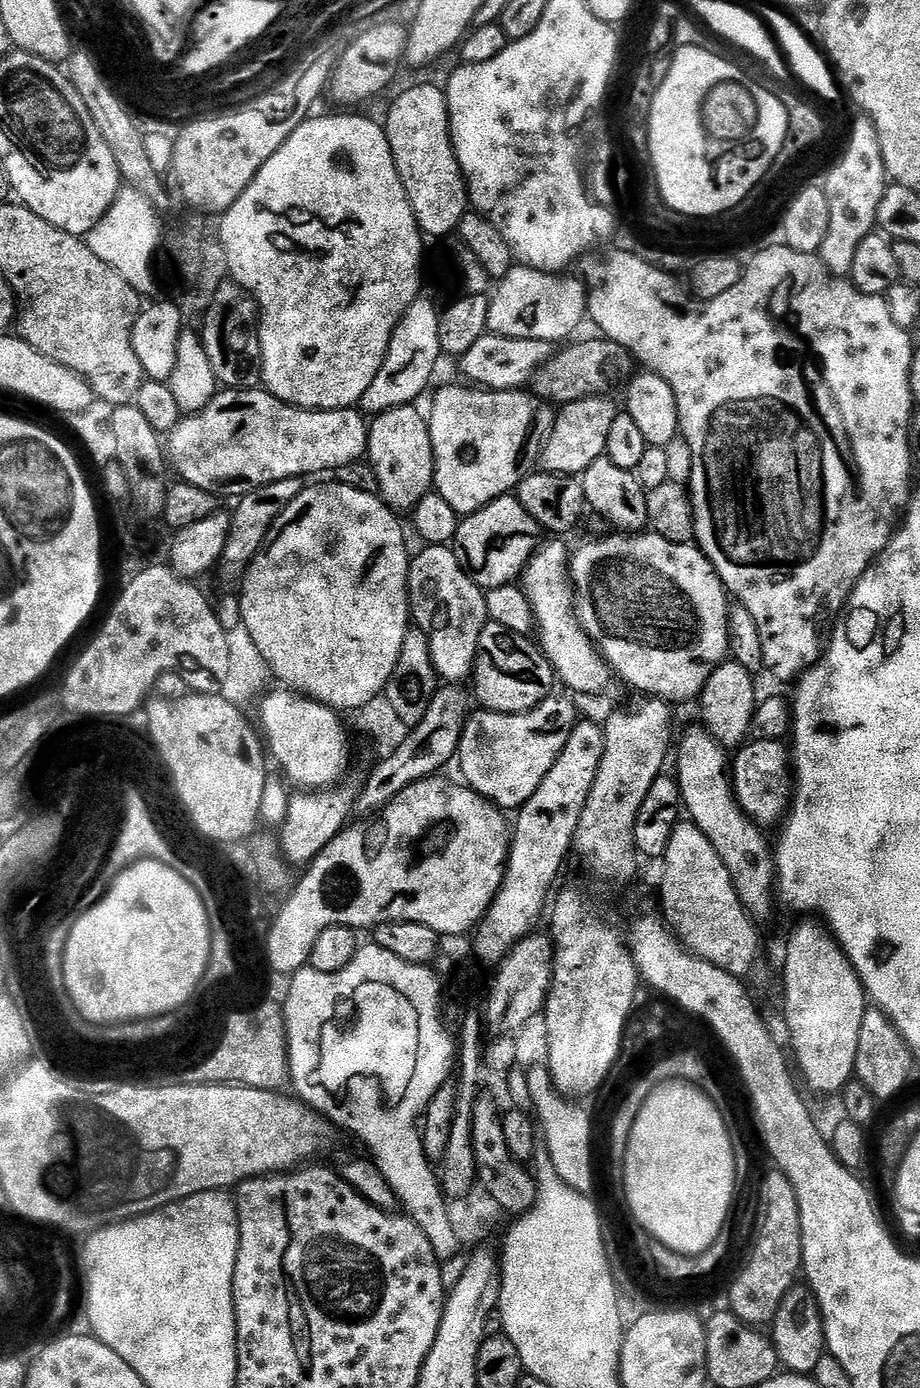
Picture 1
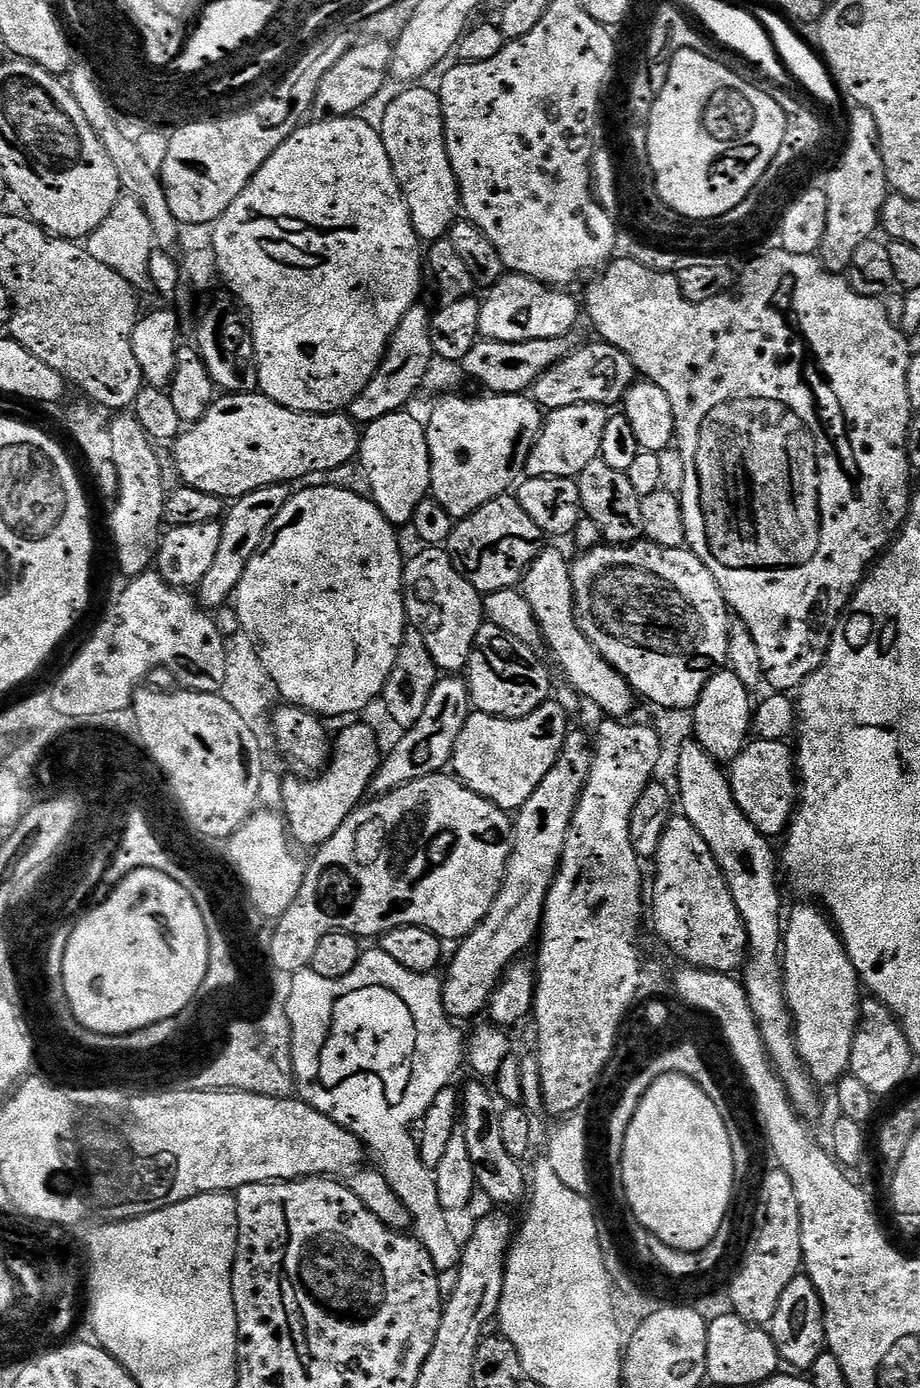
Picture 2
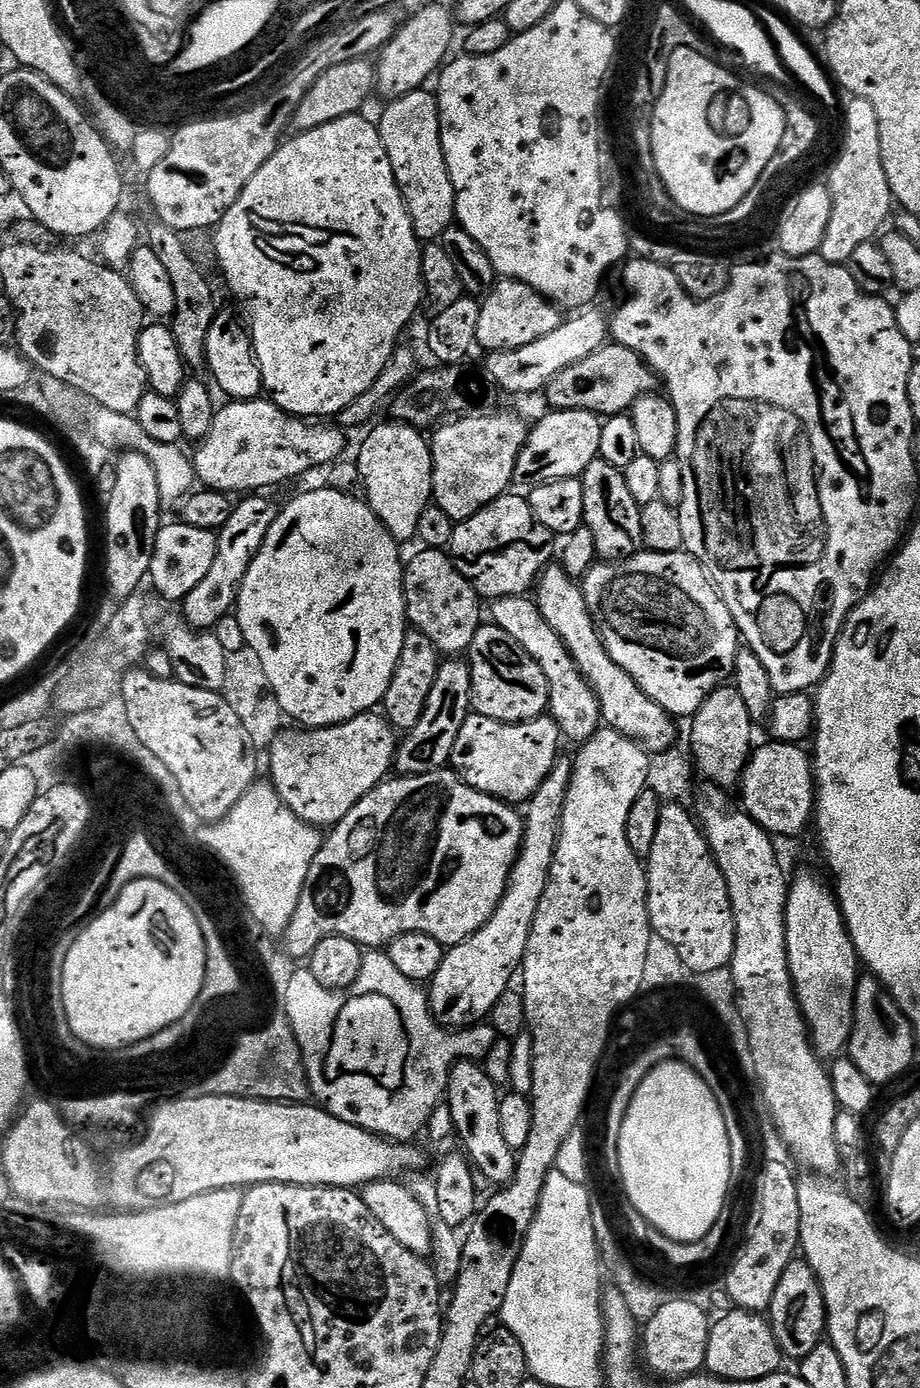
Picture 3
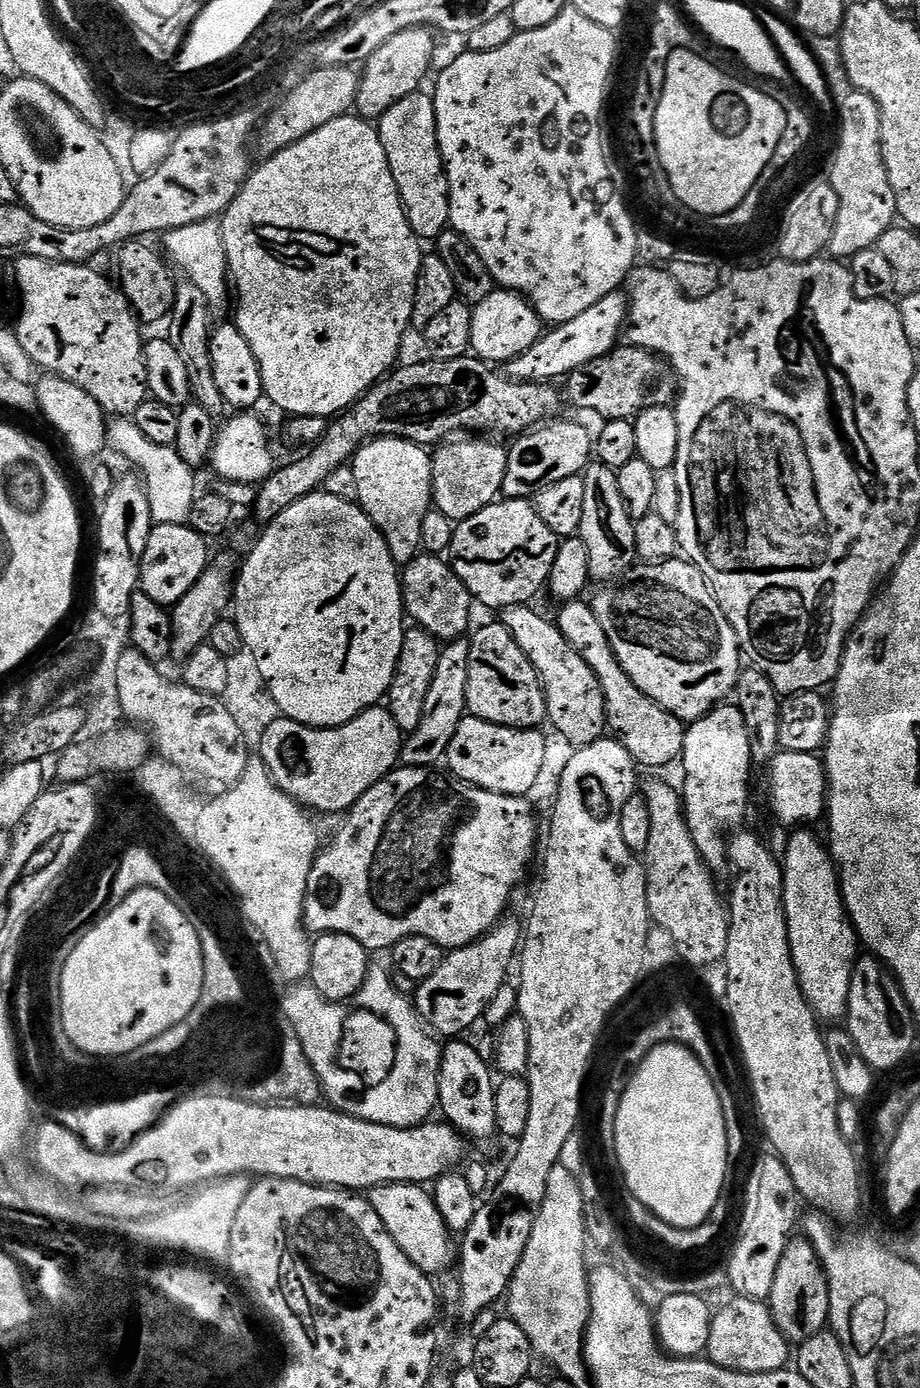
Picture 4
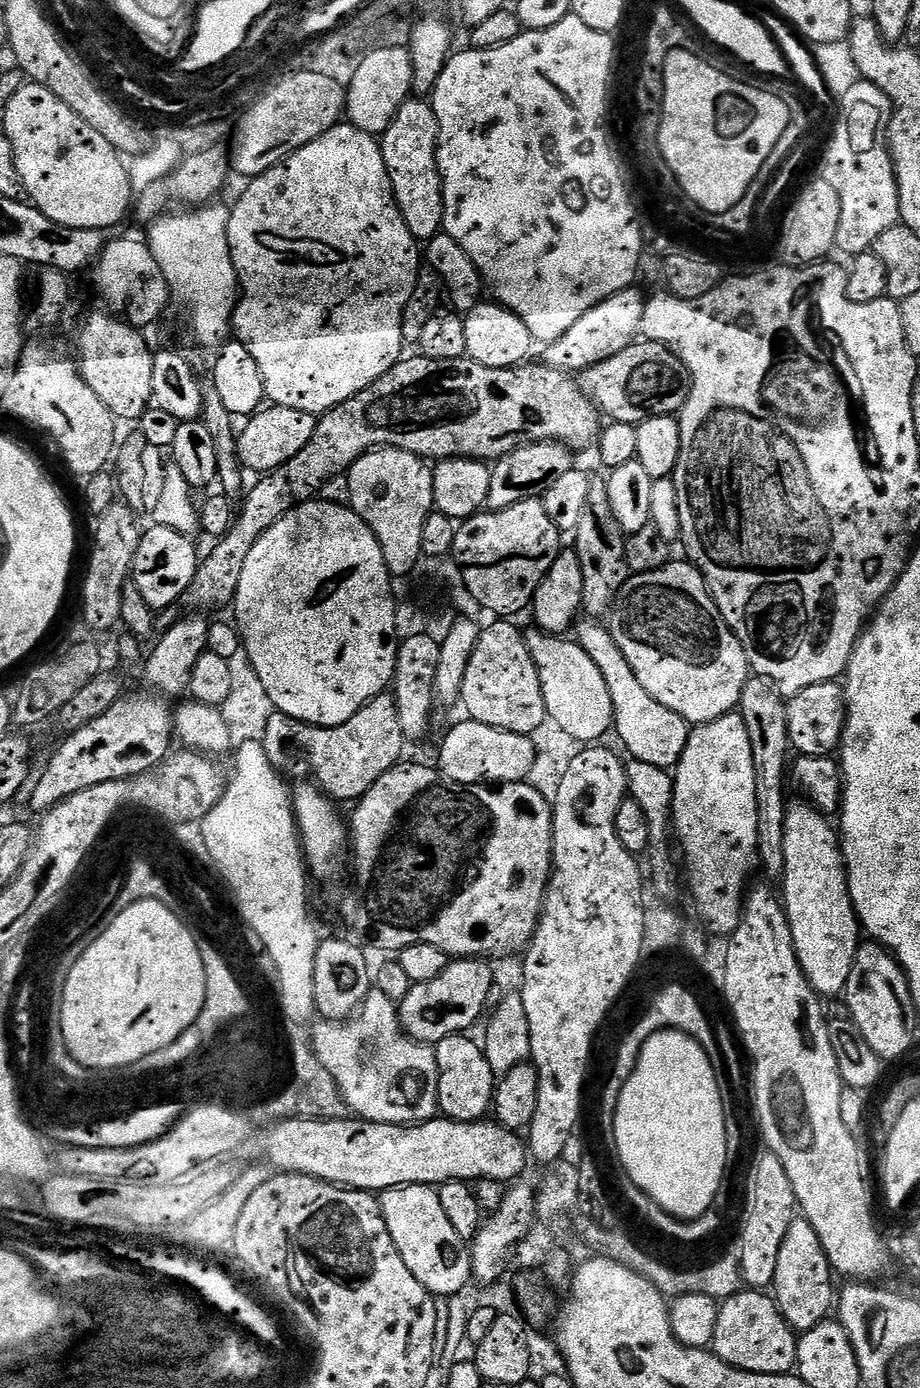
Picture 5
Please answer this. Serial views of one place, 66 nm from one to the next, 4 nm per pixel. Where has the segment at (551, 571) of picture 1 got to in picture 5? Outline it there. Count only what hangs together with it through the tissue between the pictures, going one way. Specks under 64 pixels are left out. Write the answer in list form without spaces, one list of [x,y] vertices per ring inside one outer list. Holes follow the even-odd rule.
[[[584,618],[575,625],[574,639],[576,643],[594,658],[594,666],[602,670],[602,678],[606,678],[606,686],[610,686],[610,698],[614,706],[614,732],[620,735],[624,748],[632,760],[650,762],[650,766],[658,766],[665,770],[675,769],[682,754],[686,750],[686,742],[690,725],[674,710],[656,701],[642,688],[635,677],[634,670],[618,648],[607,623],[596,618]]]

